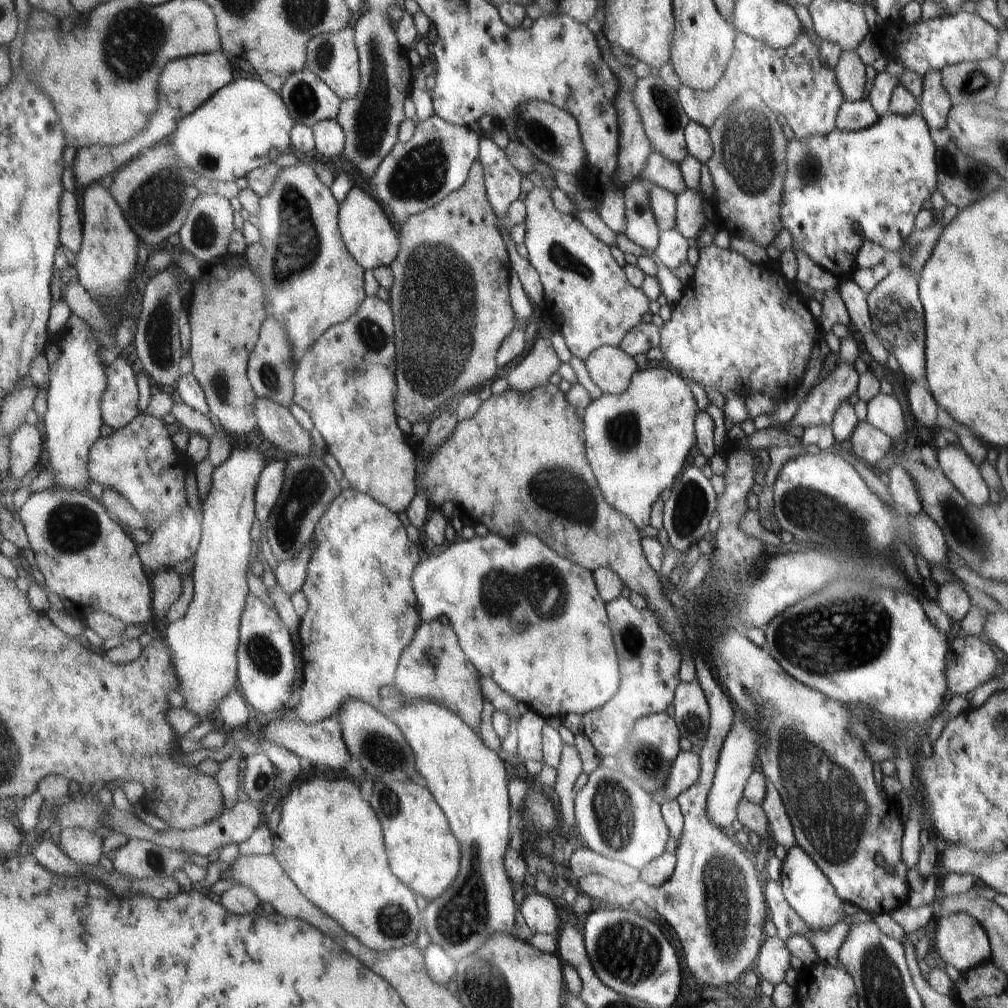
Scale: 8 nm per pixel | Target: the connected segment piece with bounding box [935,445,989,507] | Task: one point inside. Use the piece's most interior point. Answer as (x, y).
(952, 461)

